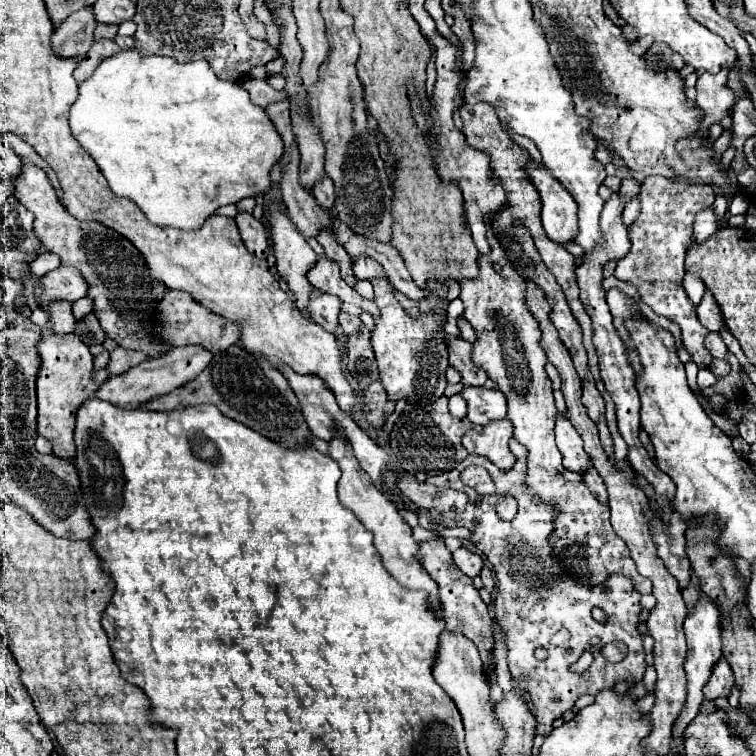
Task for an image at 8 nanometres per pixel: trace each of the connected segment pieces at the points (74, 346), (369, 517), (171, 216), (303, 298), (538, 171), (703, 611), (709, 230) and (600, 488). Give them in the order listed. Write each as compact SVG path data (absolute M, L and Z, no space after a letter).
M44 335L38 345L40 355L40 371L36 379L36 391L38 391L38 433L52 441L54 455L62 459L72 459L76 449L72 441L74 433L74 421L76 421L76 409L82 405L84 399L88 399L106 379L108 371L98 369L94 371L92 353L88 347L74 335Z
M336 433L334 439L330 441L330 457L336 459L338 465L340 465L340 469L342 469L342 477L340 477L340 481L338 481L338 499L340 499L340 503L342 503L346 509L350 509L350 511L362 521L362 525L372 533L372 537L374 537L374 547L378 549L386 571L388 571L400 585L404 585L406 589L420 589L420 591L426 591L426 593L428 593L428 599L430 599L430 601L428 601L430 609L438 613L438 611L440 611L440 609L438 609L438 607L440 607L440 601L438 601L438 585L436 585L436 581L426 573L426 569L420 565L420 561L416 559L416 553L418 553L420 545L412 539L412 529L410 529L410 525L400 517L398 507L396 507L392 501L388 501L388 499L382 495L382 491L378 491L378 489L372 485L368 473L360 467L358 459L356 459L354 453L352 453L350 443L344 439L342 433Z
M130 47L130 49L120 49L120 53L110 55L108 59L104 59L98 69L78 85L78 97L70 107L70 131L76 137L76 141L90 153L90 157L96 161L98 169L102 171L102 175L106 177L110 189L114 191L114 195L118 197L126 197L130 201L134 201L144 213L146 217L160 227L176 227L176 229L198 229L202 227L204 219L208 215L212 215L218 207L228 205L228 203L238 203L244 197L254 197L258 193L266 193L270 189L270 169L272 165L280 159L284 145L280 135L276 133L274 125L270 123L270 119L266 117L264 109L254 105L248 97L248 93L238 87L232 81L222 81L214 75L214 71L210 69L208 61L198 59L198 61L190 61L190 63L178 63L172 57L160 57L160 55L142 55L140 49Z
M278 199L270 201L268 209L266 209L266 219L268 219L268 225L270 225L270 237L272 237L272 245L274 245L274 255L276 255L276 269L278 269L278 275L290 285L290 291L294 293L294 303L298 305L298 309L308 317L306 313L306 303L310 299L310 293L312 293L312 285L308 285L308 279L306 279L306 273L308 269L314 265L316 261L316 253L314 249L306 243L306 239L302 237L302 233L296 229L296 225L292 223L292 219L288 217L286 209L280 205Z
M528 161L526 173L542 201L542 225L546 235L556 243L572 241L578 233L578 205L572 195L556 181L544 165Z
M704 593L696 601L694 611L684 619L684 633L686 633L686 643L688 643L688 657L686 657L686 663L684 663L686 677L688 677L688 699L686 699L684 711L680 713L678 721L676 721L676 727L674 727L676 749L680 749L680 751L684 749L682 747L682 737L684 737L682 731L696 717L696 713L700 709L700 703L704 699L702 687L706 685L706 681L710 677L712 665L722 657L722 623L720 621L722 621L722 609L714 601L710 601L710 597L704 595Z
M712 207L702 209L702 213L696 215L694 221L694 237L696 241L704 241L704 237L710 237L720 227L720 217L712 211Z
M590 465L590 469L586 469L586 473L582 475L582 481L586 483L586 487L598 497L598 501L608 501L608 495L606 495L606 487L604 487L604 483L602 483L602 479L600 479L600 475L598 475L598 471Z

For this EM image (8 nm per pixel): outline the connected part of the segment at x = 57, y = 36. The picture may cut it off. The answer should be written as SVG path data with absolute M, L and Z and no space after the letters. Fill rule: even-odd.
M92 7L72 13L60 27L54 29L50 37L50 45L56 51L56 55L64 59L84 55L94 41L94 25L96 25L96 19L92 13ZM76 39L86 39L86 43Z

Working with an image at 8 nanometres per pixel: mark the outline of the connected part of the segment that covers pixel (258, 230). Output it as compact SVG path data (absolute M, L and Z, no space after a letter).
M238 211L234 221L236 221L238 229L240 229L240 235L242 235L242 241L244 241L246 249L256 257L266 259L268 257L268 233L266 233L266 227L246 211Z

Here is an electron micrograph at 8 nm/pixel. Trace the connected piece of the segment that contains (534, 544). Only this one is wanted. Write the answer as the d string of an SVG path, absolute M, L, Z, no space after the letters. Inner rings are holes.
M510 441L510 451L516 457L516 465L508 471L496 469L492 461L486 461L486 457L480 457L476 453L470 453L464 461L458 463L456 469L432 475L426 479L426 483L440 488L460 489L468 495L466 511L456 517L444 517L436 509L431 509L430 514L438 523L446 528L468 527L472 531L472 543L486 555L488 563L492 565L492 571L498 579L498 593L494 599L496 605L496 619L506 629L506 646L508 650L508 667L513 674L526 677L526 689L532 697L532 703L536 707L536 735L550 735L554 729L554 719L562 717L564 711L572 709L576 699L584 693L598 695L604 689L614 689L618 681L632 679L638 683L644 675L644 647L642 637L636 631L638 615L642 611L640 607L640 593L634 589L632 581L624 575L612 575L606 579L604 585L598 585L594 589L578 585L572 581L560 565L552 559L552 547L548 545L548 535L552 533L552 517L554 511L550 505L540 505L532 501L532 495L522 487L524 473L526 473L526 451L518 441ZM468 465L486 465L490 477L494 479L496 493L494 495L478 495L472 487L464 485L460 481L460 471ZM498 495L512 495L518 501L518 515L512 521L502 521L496 513ZM600 607L608 621L598 623L592 617L592 609ZM558 631L568 631L566 647L560 647L556 643ZM610 641L622 641L628 645L628 655L620 663L608 663L600 655L600 647ZM538 647L544 647L548 651L548 657L544 661L534 657L534 651ZM590 649L594 653L592 667L576 675L568 669L570 663L578 661L582 651Z

